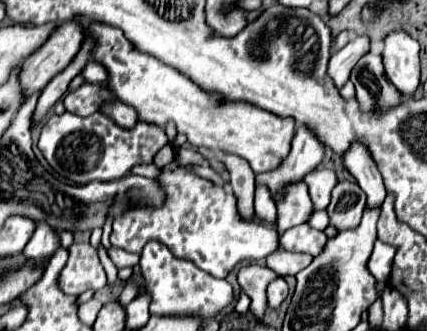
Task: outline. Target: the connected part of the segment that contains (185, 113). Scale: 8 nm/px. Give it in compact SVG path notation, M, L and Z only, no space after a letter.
M84 22L84 30L92 30L96 38L96 48L92 58L108 68L110 80L108 88L128 106L134 106L138 120L164 126L166 120L176 124L178 134L186 134L192 146L206 146L218 156L236 154L252 166L254 172L266 172L280 166L280 162L290 152L290 142L294 136L294 120L280 118L268 110L262 110L246 102L230 102L220 94L202 90L190 78L180 74L176 68L136 50L122 30L104 26L100 22Z

